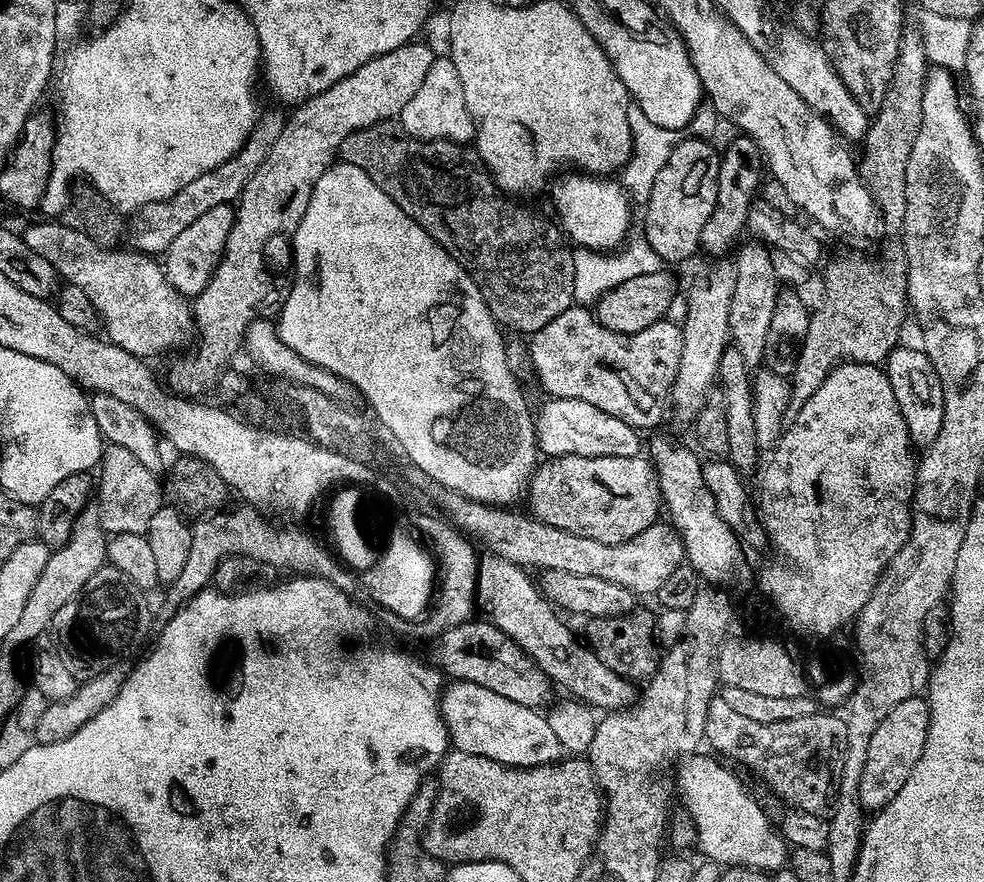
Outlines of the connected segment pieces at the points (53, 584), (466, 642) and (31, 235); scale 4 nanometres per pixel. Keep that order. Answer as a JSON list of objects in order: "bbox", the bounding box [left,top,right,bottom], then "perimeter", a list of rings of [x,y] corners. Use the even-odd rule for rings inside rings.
[{"bbox":[10,502,109,642],"perimeter":[[[89,502],[82,510],[82,514],[78,514],[67,542],[59,545],[49,555],[46,570],[42,570],[42,578],[34,582],[34,590],[30,590],[30,598],[26,598],[22,618],[18,618],[14,630],[10,630],[10,641],[32,640],[31,642],[36,642],[47,633],[44,632],[47,628],[49,631],[50,625],[56,619],[56,611],[66,606],[69,600],[79,596],[86,582],[90,582],[90,578],[94,578],[94,574],[98,574],[98,570],[104,567],[108,560],[109,541],[95,503]]]},{"bbox":[439,618,554,709],"perimeter":[[[466,618],[461,625],[439,636],[439,667],[445,673],[448,671],[452,680],[474,682],[478,686],[486,686],[486,690],[494,690],[494,694],[502,694],[502,698],[510,698],[510,702],[522,702],[522,706],[543,709],[548,695],[554,691],[548,675],[509,636],[502,634],[502,630],[498,630],[491,620],[472,619]]]},{"bbox":[22,218,194,358],"perimeter":[[[48,218],[23,229],[22,235],[26,246],[30,246],[34,254],[42,254],[67,283],[82,286],[86,298],[90,298],[100,316],[107,339],[122,346],[122,350],[149,358],[155,352],[186,343],[191,336],[193,339],[194,317],[189,301],[170,286],[163,267],[157,261],[155,264],[151,255],[135,250],[116,252],[115,247],[103,248],[80,229]]]}]

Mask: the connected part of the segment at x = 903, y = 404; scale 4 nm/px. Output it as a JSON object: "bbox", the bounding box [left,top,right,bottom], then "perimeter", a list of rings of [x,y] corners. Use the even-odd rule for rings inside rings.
{"bbox":[886,346,944,450],"perimeter":[[[897,346],[891,354],[888,355],[886,361],[886,371],[890,378],[890,384],[894,386],[894,398],[898,398],[898,410],[902,414],[902,418],[908,427],[908,437],[912,440],[913,445],[917,449],[923,450],[930,446],[930,442],[934,442],[934,438],[938,438],[938,430],[942,430],[942,414],[944,413],[944,390],[940,381],[938,370],[931,360],[927,351],[923,347],[904,348],[905,346]]]}

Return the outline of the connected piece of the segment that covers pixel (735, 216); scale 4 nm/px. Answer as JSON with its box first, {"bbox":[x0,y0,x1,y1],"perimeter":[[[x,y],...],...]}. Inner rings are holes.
{"bbox":[699,134,762,254],"perimeter":[[[743,134],[737,135],[737,140],[729,146],[728,149],[723,149],[720,158],[720,169],[718,174],[714,177],[714,187],[716,190],[716,205],[714,210],[710,214],[710,218],[706,222],[706,226],[702,230],[700,235],[699,243],[704,244],[704,248],[708,252],[720,252],[716,254],[724,254],[728,248],[728,243],[731,240],[736,240],[740,236],[740,231],[745,231],[748,223],[748,212],[749,208],[753,204],[754,197],[757,195],[758,189],[761,187],[760,184],[760,168],[762,172],[762,153],[760,147],[754,143],[749,136]]]}

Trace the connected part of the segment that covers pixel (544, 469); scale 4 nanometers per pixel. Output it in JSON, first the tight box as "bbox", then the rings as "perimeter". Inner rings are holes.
{"bbox":[526,455,660,544],"perimeter":[[[643,455],[638,456],[553,456],[545,459],[543,462],[537,463],[534,471],[526,484],[526,500],[528,496],[528,504],[531,515],[550,526],[558,526],[558,530],[566,530],[570,534],[578,534],[582,538],[594,538],[594,542],[606,542],[607,544],[617,544],[618,542],[626,542],[630,538],[634,538],[638,534],[642,534],[642,530],[646,530],[650,525],[657,523],[656,506],[660,504],[660,492],[658,489],[658,480],[654,475],[653,467]]]}

